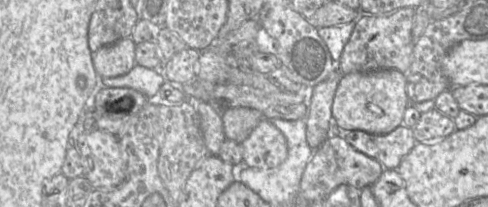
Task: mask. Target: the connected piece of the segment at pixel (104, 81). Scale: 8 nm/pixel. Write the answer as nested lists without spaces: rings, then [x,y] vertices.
[[[136,64],[125,75],[102,78],[100,84],[109,88],[132,88],[148,98],[155,98],[161,86],[166,82],[166,78],[158,69],[149,69]]]

